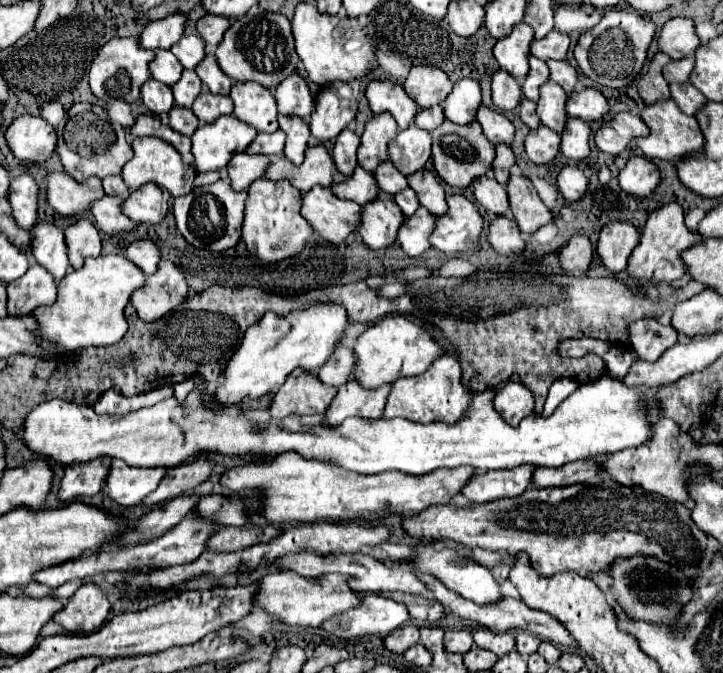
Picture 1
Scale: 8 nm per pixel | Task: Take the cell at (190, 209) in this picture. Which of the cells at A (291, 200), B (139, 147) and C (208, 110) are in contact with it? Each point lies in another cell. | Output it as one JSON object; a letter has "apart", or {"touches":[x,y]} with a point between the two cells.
{"A":{"touches":[244,215]},"B":{"touches":[183,195]},"C":"apart"}

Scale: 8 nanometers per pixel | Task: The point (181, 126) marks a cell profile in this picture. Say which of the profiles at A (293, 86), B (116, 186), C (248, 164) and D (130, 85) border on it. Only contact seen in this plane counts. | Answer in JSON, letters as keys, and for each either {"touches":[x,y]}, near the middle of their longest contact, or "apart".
{"A":"apart","B":"apart","C":"apart","D":"apart"}

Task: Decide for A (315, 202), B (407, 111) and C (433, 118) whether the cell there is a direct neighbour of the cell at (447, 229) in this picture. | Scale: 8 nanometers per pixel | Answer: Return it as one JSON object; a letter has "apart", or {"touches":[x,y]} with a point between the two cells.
{"A":"apart","B":"apart","C":"apart"}

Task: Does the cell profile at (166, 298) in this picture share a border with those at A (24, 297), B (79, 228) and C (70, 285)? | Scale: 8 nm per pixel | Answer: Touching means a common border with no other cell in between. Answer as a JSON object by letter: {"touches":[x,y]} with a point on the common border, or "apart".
{"A":"apart","B":"apart","C":{"touches":[136,289]}}

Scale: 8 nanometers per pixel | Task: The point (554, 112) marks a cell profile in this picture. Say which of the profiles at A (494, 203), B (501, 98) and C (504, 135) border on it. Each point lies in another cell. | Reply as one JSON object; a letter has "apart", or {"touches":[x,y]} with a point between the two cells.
{"A":"apart","B":"apart","C":"apart"}

